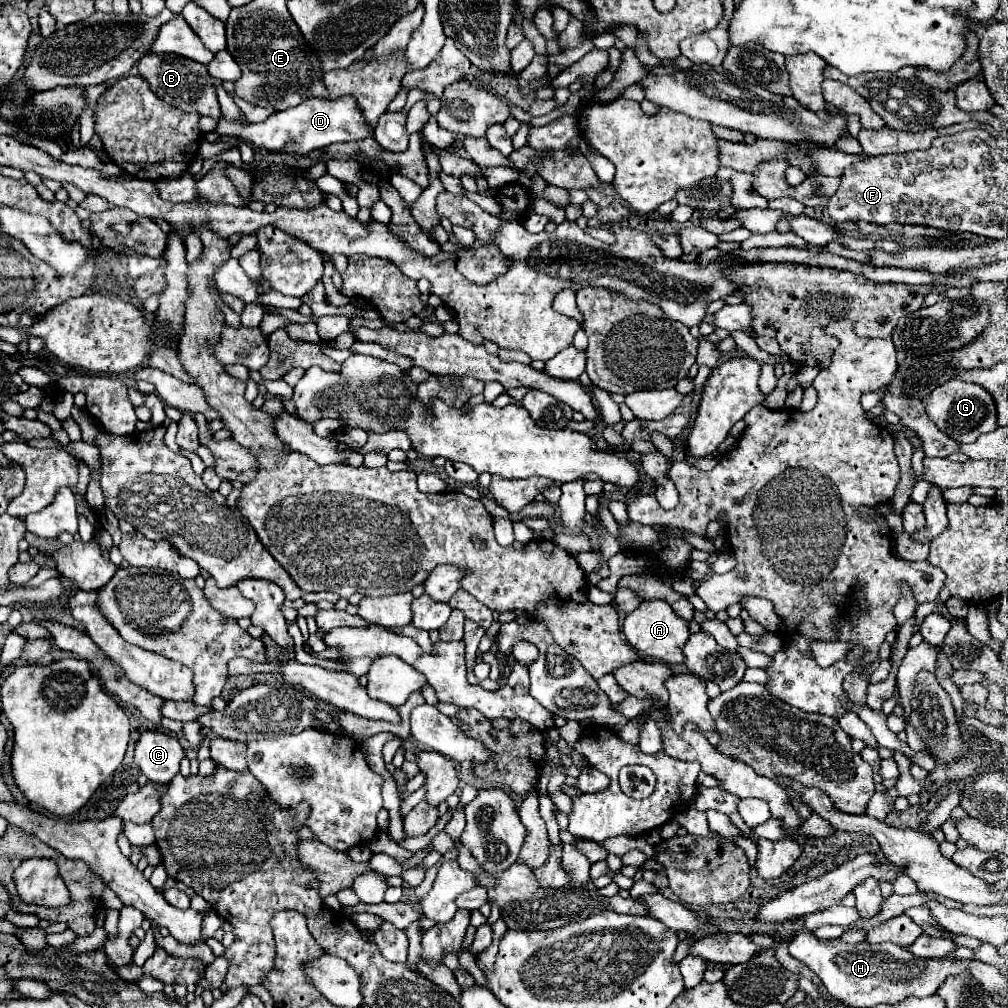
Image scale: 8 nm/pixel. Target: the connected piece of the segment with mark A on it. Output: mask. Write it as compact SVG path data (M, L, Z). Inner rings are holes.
M643 600L633 612L629 612L623 620L623 634L627 642L645 654L647 658L671 664L671 662L685 662L683 646L689 638L689 626L681 620L673 608L665 600Z

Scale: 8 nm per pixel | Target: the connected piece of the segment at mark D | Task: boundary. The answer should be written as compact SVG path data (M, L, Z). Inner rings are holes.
M341 96L335 100L309 98L295 108L275 112L261 124L237 124L237 122L229 122L222 118L219 120L215 132L221 135L247 138L253 144L263 146L267 150L287 150L287 152L295 152L295 154L307 154L315 148L323 148L333 142L353 142L353 140L373 137L373 132L363 120L363 114L353 96Z

